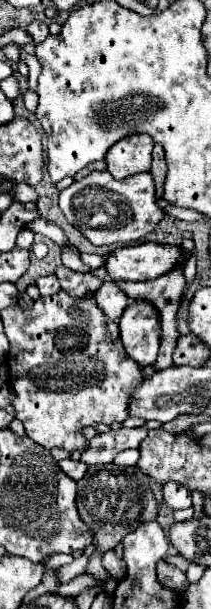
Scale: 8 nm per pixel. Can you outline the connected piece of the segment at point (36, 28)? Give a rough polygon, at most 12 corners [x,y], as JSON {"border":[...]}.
{"border":[[31,20],[27,32],[35,42],[49,36],[47,24]]}

